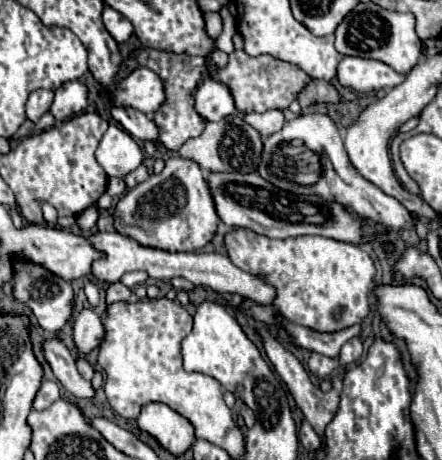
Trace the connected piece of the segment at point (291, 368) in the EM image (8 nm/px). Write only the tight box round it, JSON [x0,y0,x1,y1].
[260,329,342,437]

